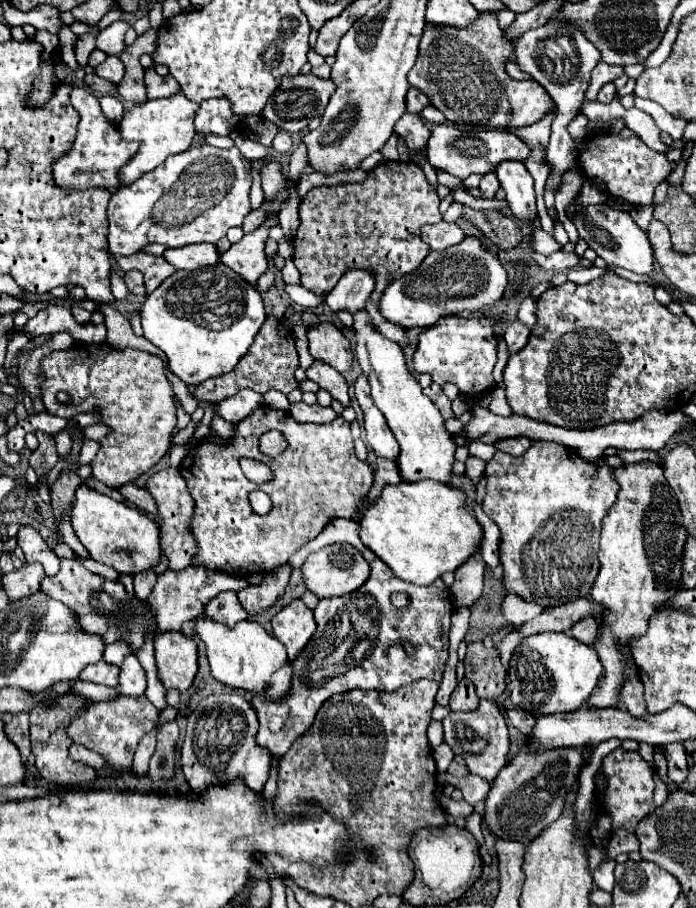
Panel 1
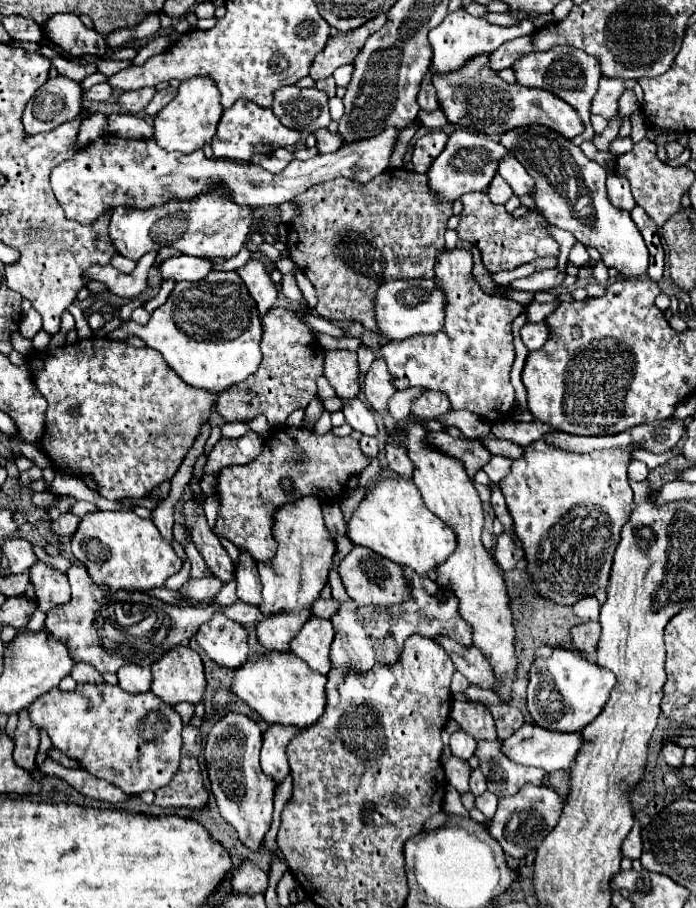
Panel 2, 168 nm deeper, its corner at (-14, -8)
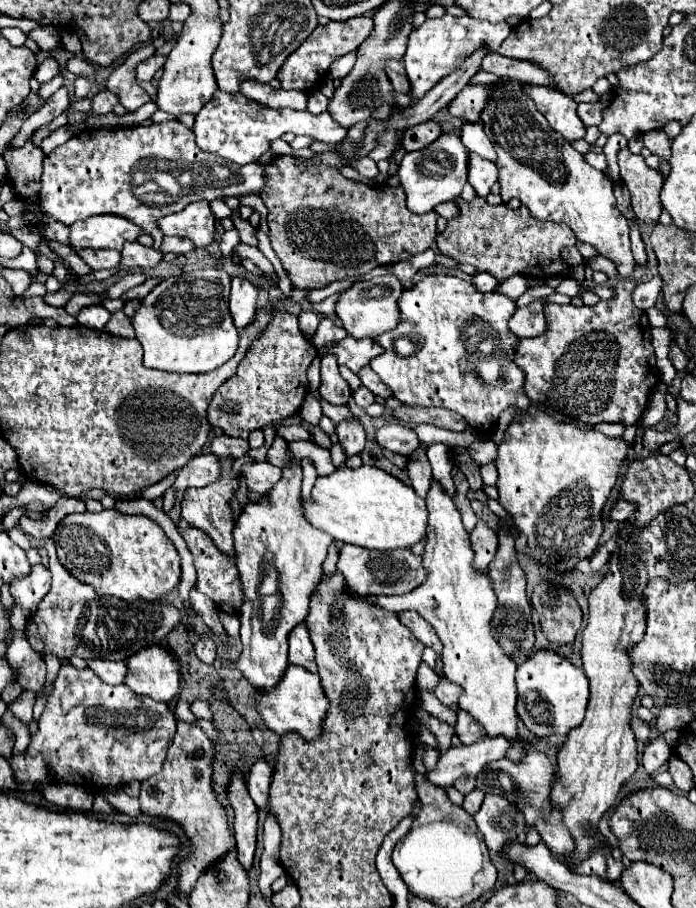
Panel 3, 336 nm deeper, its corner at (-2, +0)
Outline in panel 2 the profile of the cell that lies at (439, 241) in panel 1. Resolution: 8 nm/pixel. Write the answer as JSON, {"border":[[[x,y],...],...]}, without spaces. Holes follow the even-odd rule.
{"border":[[[443,249],[435,267],[435,281],[447,291],[447,309],[445,309],[445,327],[435,335],[415,335],[409,341],[399,341],[395,347],[383,347],[381,353],[395,375],[395,387],[399,391],[407,387],[427,387],[431,391],[447,393],[453,409],[469,409],[485,419],[503,419],[511,413],[515,393],[509,383],[511,365],[515,359],[511,323],[523,311],[523,305],[507,297],[485,295],[475,277],[471,275],[471,253],[467,249]]]}

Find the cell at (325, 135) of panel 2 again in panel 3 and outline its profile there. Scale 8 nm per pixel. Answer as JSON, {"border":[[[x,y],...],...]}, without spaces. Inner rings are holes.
{"border":[[[215,91],[211,101],[195,115],[193,131],[197,135],[197,145],[209,153],[215,153],[231,163],[247,165],[255,163],[275,139],[283,133],[295,133],[295,135],[309,135],[317,141],[325,143],[341,143],[347,137],[347,129],[339,127],[331,115],[319,113],[313,115],[309,111],[293,111],[293,109],[265,109],[259,103],[243,97],[241,93],[227,95],[223,91]]]}

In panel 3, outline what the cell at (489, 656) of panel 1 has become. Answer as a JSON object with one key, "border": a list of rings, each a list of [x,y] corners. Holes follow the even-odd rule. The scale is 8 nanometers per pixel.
{"border":[[[399,611],[399,621],[405,623],[405,627],[409,627],[409,631],[425,645],[431,647],[437,655],[443,651],[443,645],[439,641],[439,637],[435,635],[435,629],[417,613],[417,611]]]}

